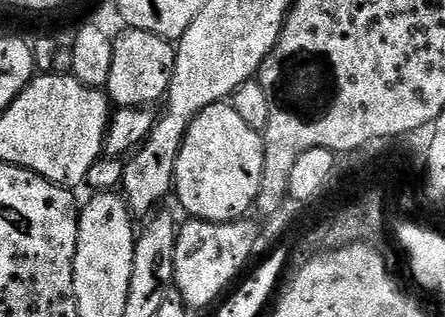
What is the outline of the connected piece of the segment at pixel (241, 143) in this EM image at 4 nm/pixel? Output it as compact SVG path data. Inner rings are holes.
M215 102L188 125L176 161L174 198L193 219L235 222L255 207L264 171L264 139L227 102Z

